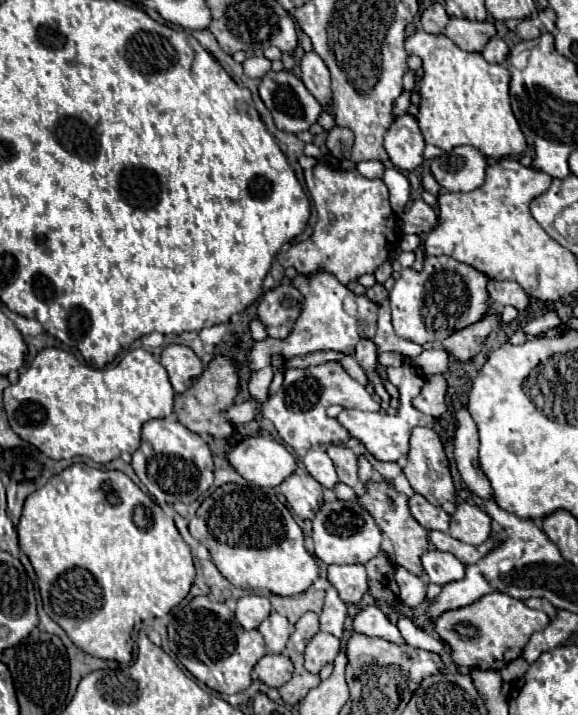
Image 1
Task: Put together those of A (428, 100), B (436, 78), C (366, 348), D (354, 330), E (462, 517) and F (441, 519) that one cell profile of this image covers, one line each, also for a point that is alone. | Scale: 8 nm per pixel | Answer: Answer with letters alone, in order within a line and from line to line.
A B
C
D
E
F

